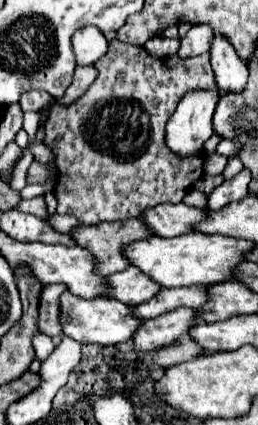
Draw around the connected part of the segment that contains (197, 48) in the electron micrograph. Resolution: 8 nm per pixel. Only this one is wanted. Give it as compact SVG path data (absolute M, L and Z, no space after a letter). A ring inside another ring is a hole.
M194 25L184 39L180 39L180 49L178 55L182 59L196 57L208 51L208 41L212 39L212 27L208 25Z

